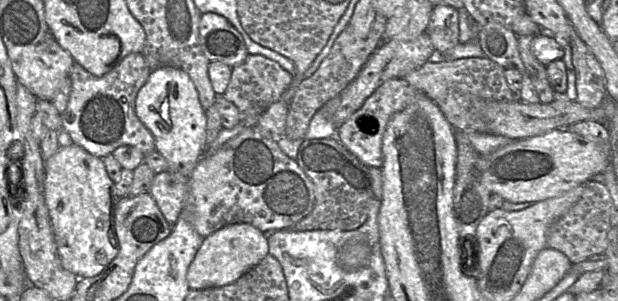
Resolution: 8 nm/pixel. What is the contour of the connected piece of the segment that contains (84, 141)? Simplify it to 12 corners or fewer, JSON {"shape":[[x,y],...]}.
{"shape":[[128,54],[100,77],[74,62],[61,114],[100,158],[154,138],[135,112],[151,69]]}

